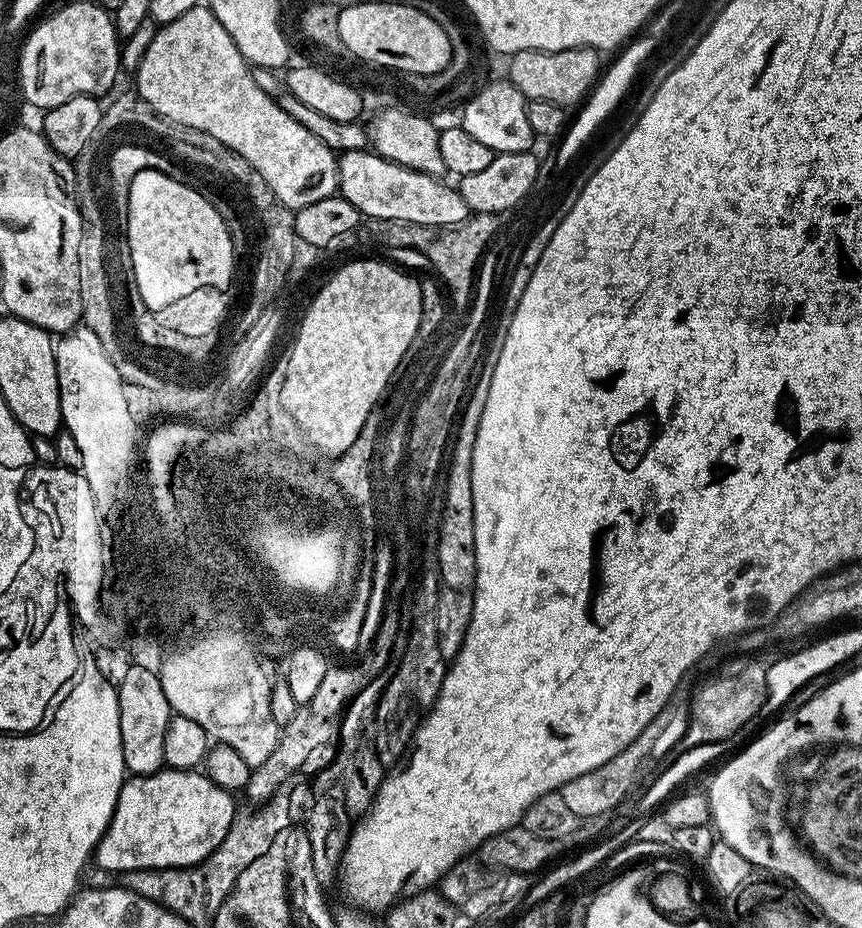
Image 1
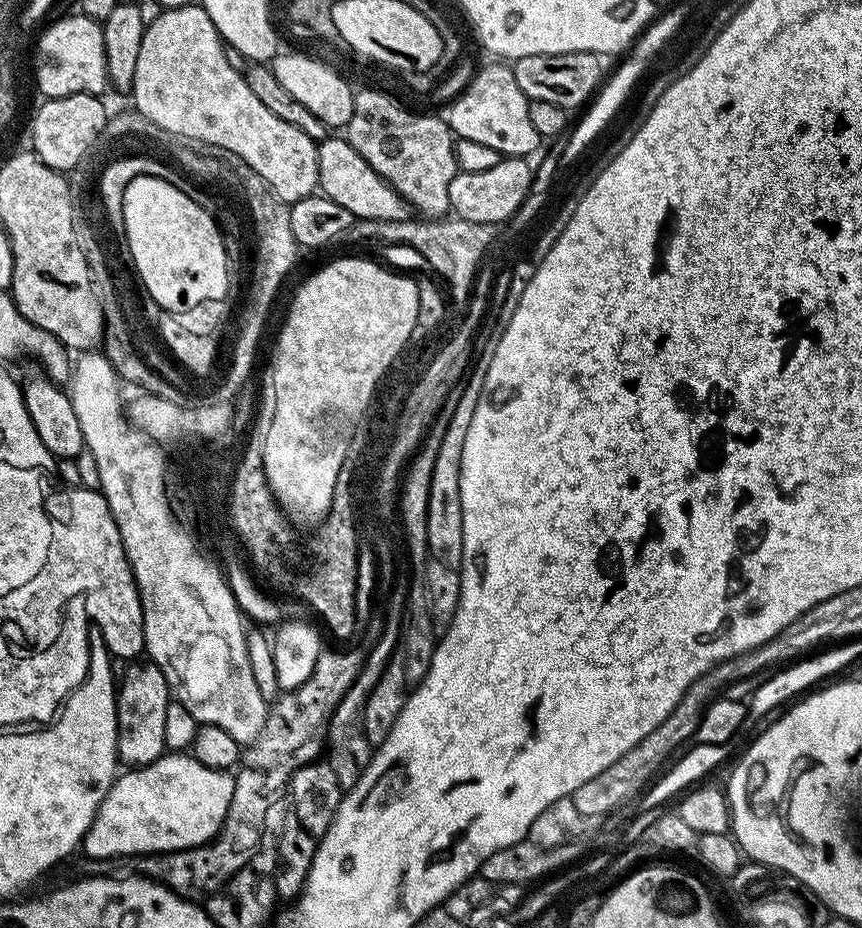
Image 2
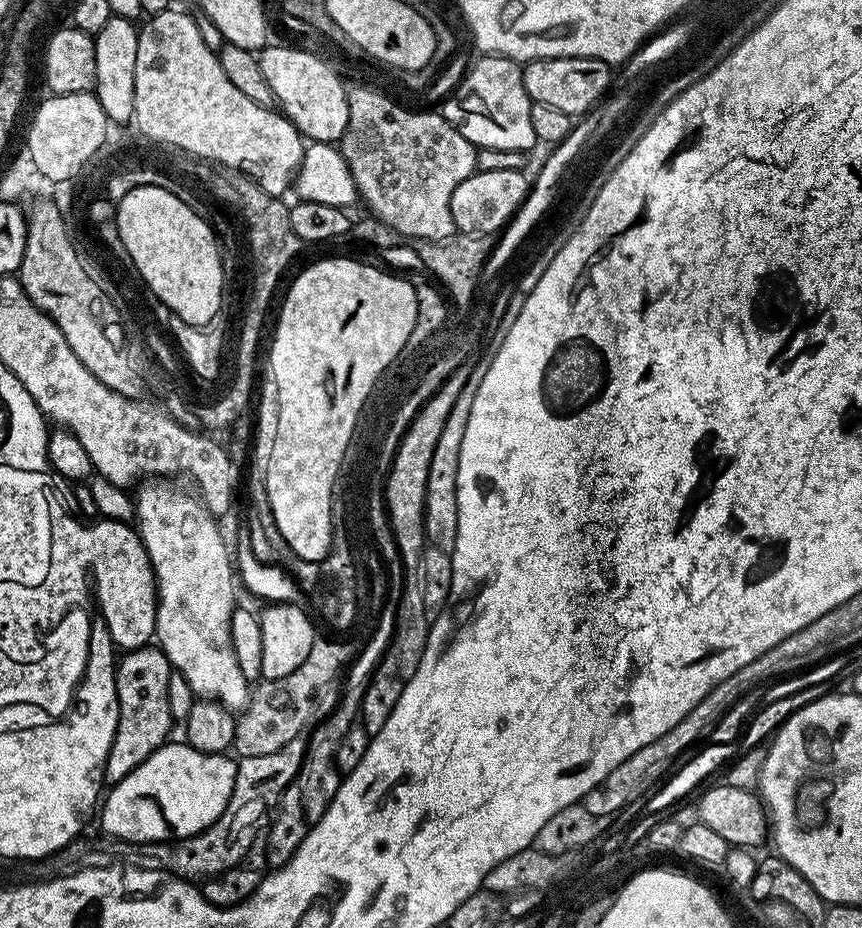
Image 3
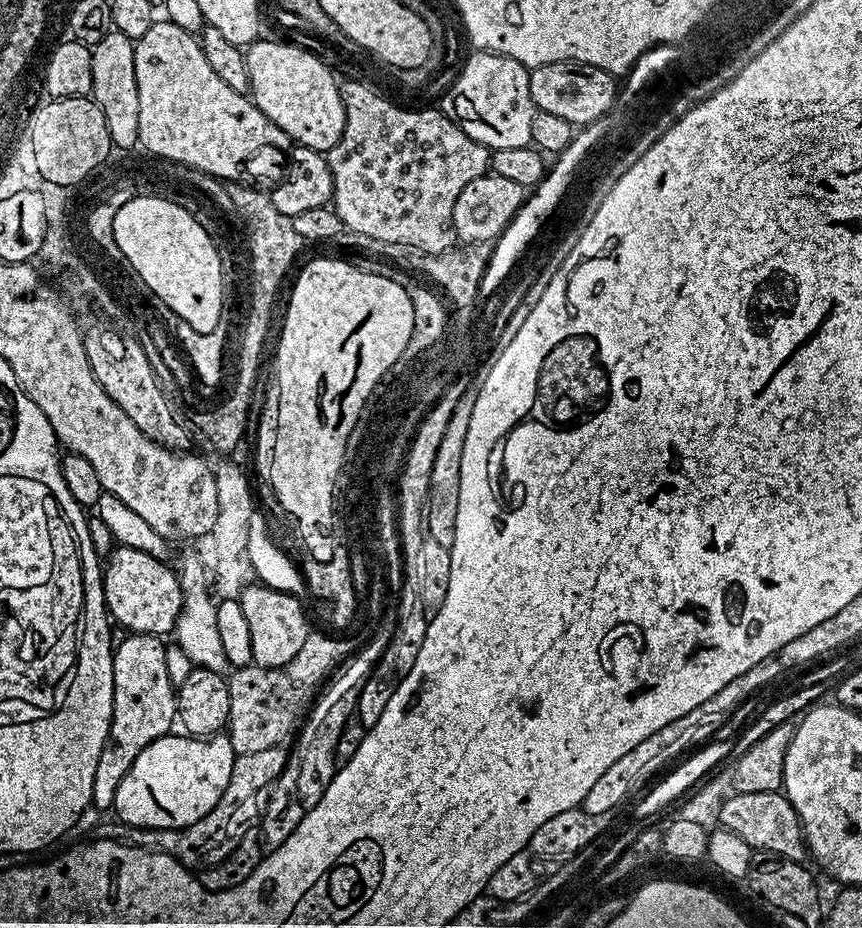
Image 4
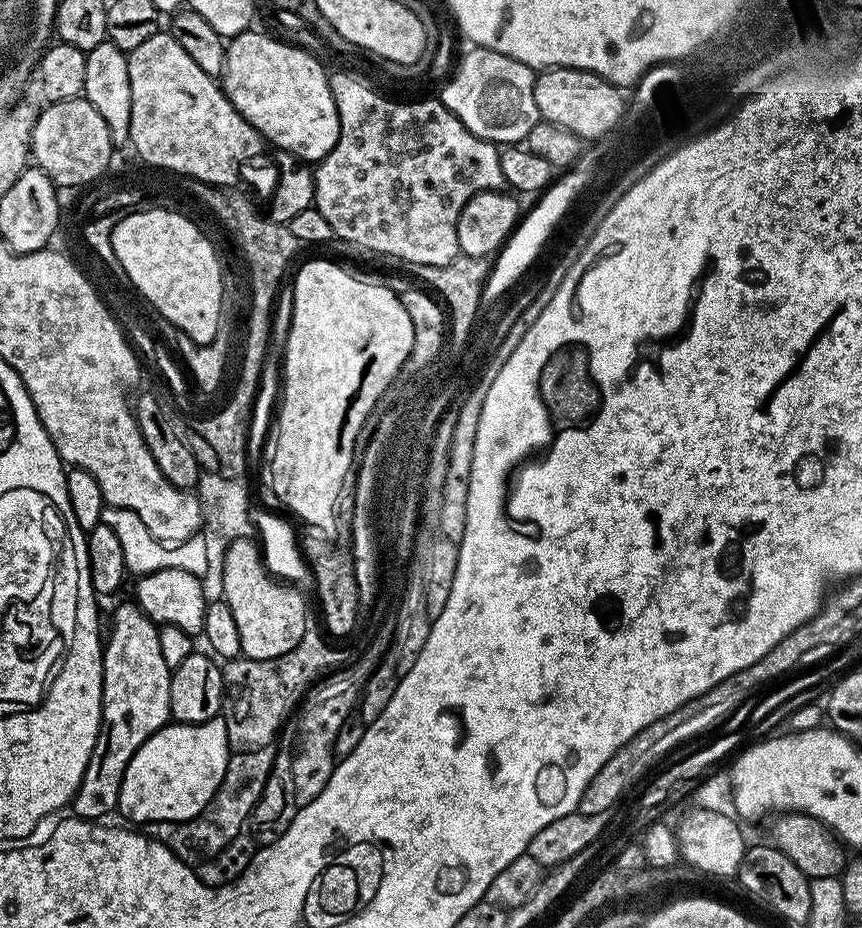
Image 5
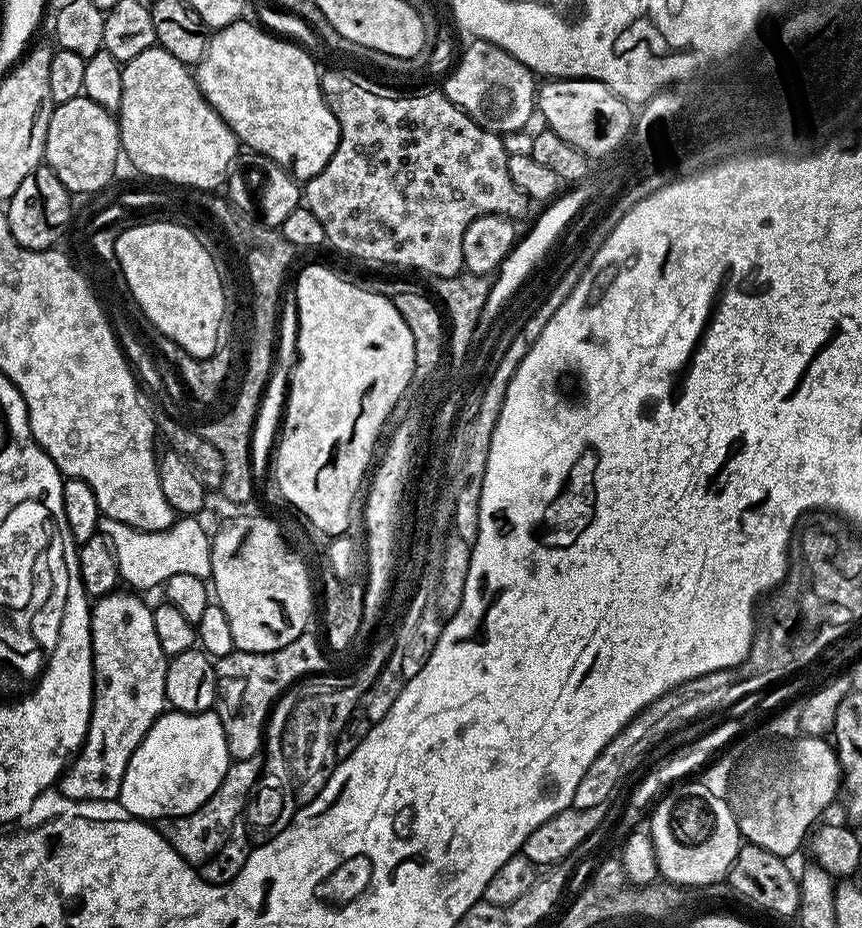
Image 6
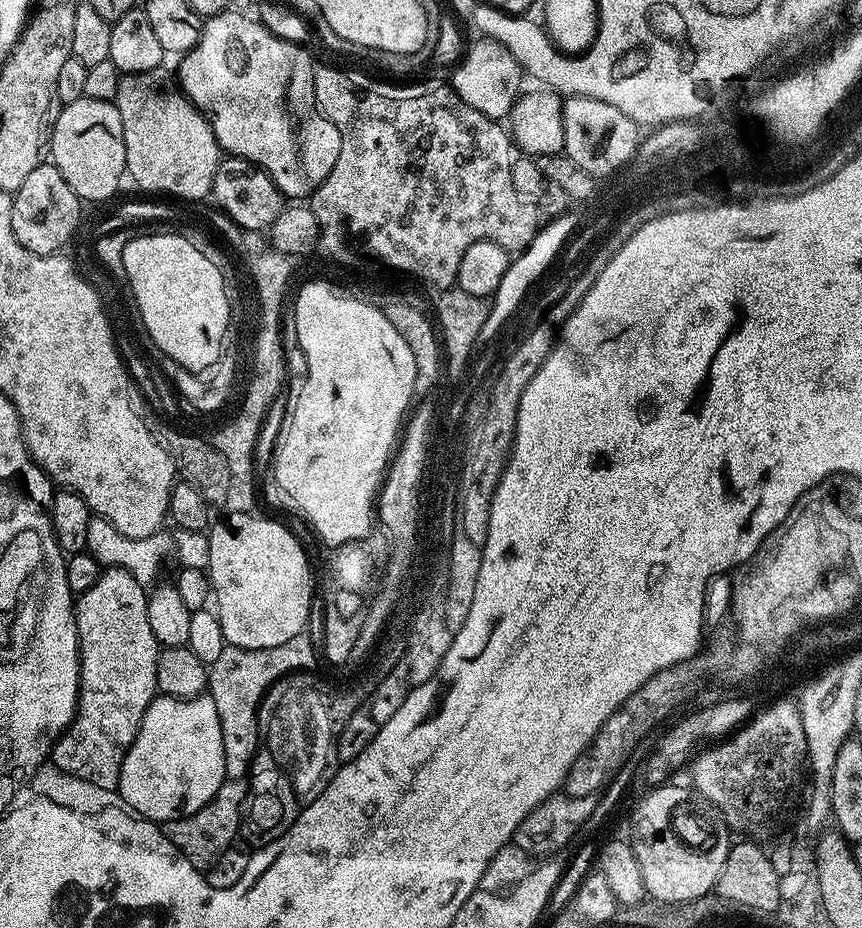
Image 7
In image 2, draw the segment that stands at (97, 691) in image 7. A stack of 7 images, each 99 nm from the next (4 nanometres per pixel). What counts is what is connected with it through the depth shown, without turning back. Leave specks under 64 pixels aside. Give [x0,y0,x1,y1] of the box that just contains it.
[116,662,170,768]

